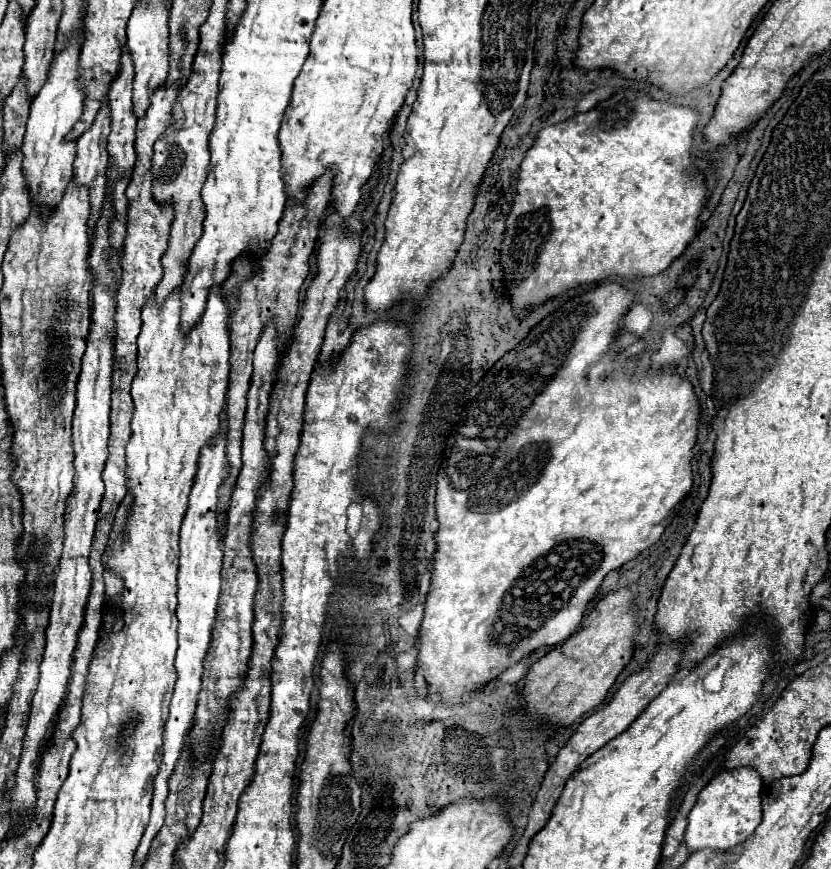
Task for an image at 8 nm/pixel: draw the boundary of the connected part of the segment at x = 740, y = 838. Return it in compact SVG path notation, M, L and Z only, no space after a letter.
M752 768L720 772L706 788L702 788L694 808L688 814L688 826L684 832L688 852L696 852L702 848L728 850L746 842L746 838L760 824L760 790L762 780Z

